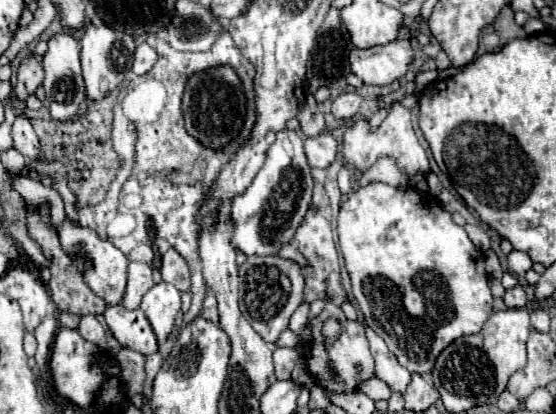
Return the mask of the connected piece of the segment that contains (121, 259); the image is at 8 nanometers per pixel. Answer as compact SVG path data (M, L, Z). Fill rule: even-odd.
M65 218L65 222L59 226L59 240L61 240L61 246L63 246L63 250L67 254L71 254L71 248L75 248L77 242L83 242L83 250L91 258L91 264L93 264L93 268L87 270L87 274L83 276L85 282L89 284L91 290L97 290L97 294L101 294L107 304L113 304L113 302L119 304L121 298L123 298L123 294L125 294L127 264L129 264L127 256L119 248L115 248L109 240L99 238L95 230L79 226L75 220L69 220L69 218Z

